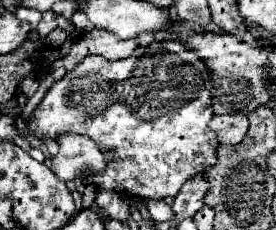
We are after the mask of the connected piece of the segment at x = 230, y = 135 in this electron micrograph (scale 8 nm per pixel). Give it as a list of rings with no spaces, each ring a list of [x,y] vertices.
[[[218,114],[212,118],[210,128],[218,134],[220,144],[238,144],[248,132],[246,114]]]

